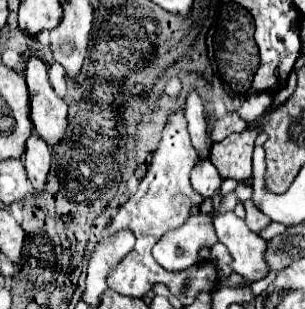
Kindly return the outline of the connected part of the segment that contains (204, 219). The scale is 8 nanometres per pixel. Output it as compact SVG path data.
M235 191L227 193L221 201L221 205L213 211L213 213L197 213L197 215L191 215L191 219L187 219L187 223L175 231L169 231L163 239L159 239L159 243L153 247L153 257L159 265L163 265L165 269L169 271L181 271L181 269L187 269L187 265L195 265L199 261L199 251L201 249L211 249L219 239L215 235L215 227L213 227L213 219L221 213L227 213L227 211L233 211L235 205L239 203L239 197L235 195Z

